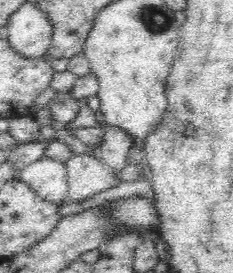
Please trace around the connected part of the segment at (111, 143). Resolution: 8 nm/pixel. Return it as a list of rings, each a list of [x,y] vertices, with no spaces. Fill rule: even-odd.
[[[100,123],[99,127],[104,130],[102,142],[88,153],[109,165],[115,175],[119,176],[121,169],[128,164],[128,153],[132,149],[133,140],[122,128],[108,126],[107,123]]]

